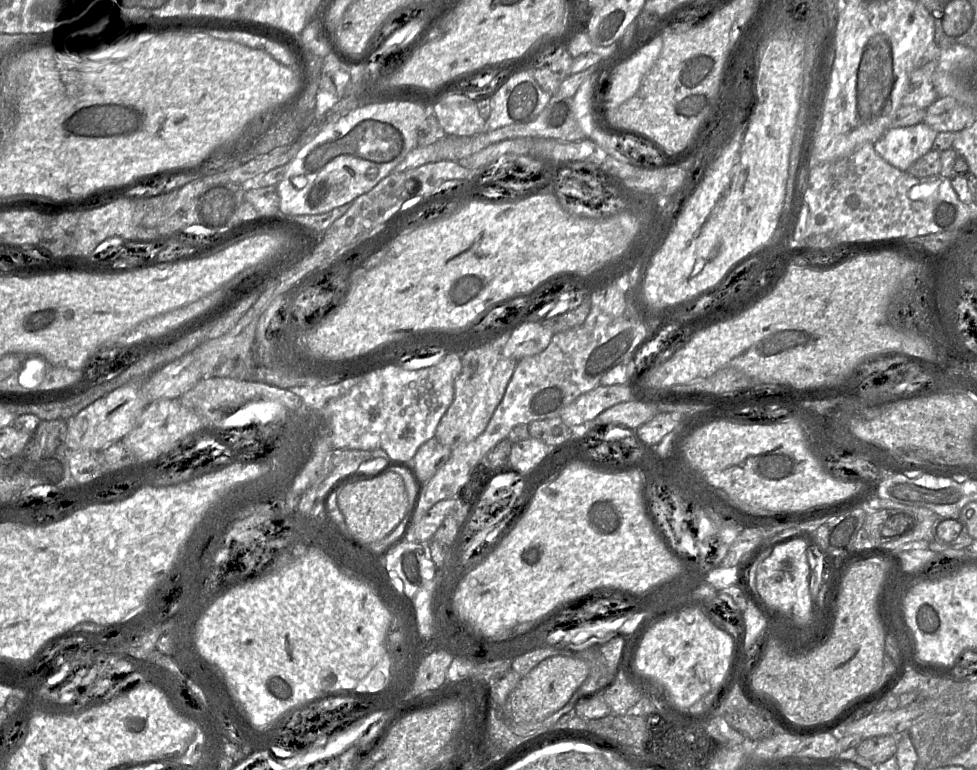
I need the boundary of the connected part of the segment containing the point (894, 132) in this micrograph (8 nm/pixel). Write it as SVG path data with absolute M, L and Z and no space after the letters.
M924 122L908 127L889 128L883 136L874 143L874 149L890 165L907 171L919 158L932 150L933 142L938 132Z

